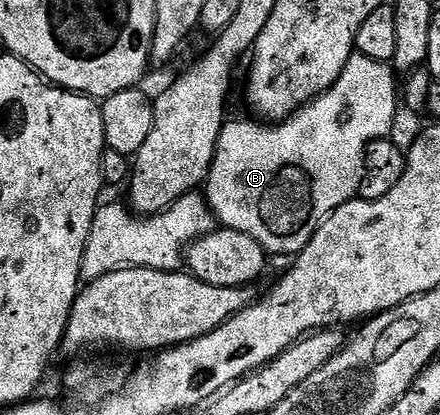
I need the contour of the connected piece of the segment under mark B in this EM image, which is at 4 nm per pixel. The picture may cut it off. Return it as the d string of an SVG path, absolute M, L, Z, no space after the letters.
M356 52L348 60L344 72L340 72L340 80L336 80L330 90L324 91L308 105L300 107L285 122L266 125L258 120L227 121L216 140L214 163L210 165L210 175L204 183L207 203L201 198L201 193L185 194L180 196L180 200L173 202L170 209L149 216L139 216L125 205L99 205L92 220L92 232L88 232L88 244L84 248L81 281L94 282L100 276L117 270L127 270L129 266L178 270L183 265L184 255L189 251L190 245L204 235L211 234L216 228L214 214L222 221L219 223L225 229L252 236L256 244L266 249L267 255L298 255L310 243L323 220L361 191L364 156L368 144L393 135L398 106L400 110L400 82L394 77L396 71L393 65L377 62Z

